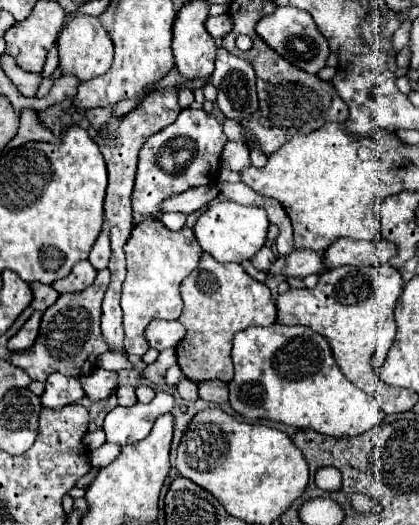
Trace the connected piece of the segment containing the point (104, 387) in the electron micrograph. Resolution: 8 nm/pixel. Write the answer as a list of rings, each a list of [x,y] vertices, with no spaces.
[[[96,368],[94,372],[86,374],[80,378],[80,384],[86,392],[88,398],[92,400],[104,400],[106,396],[110,396],[116,390],[116,372],[104,370],[104,368]]]

